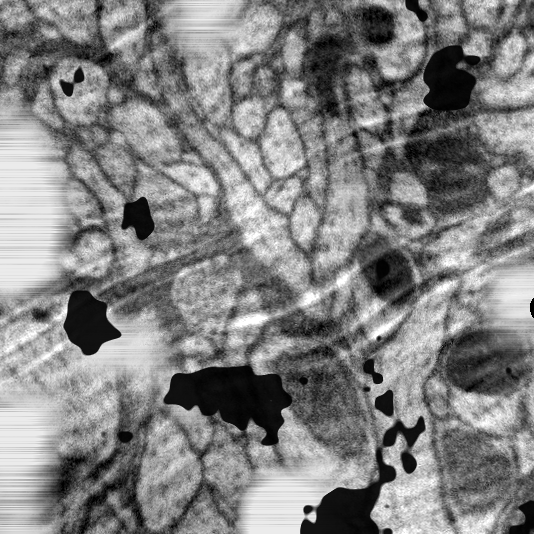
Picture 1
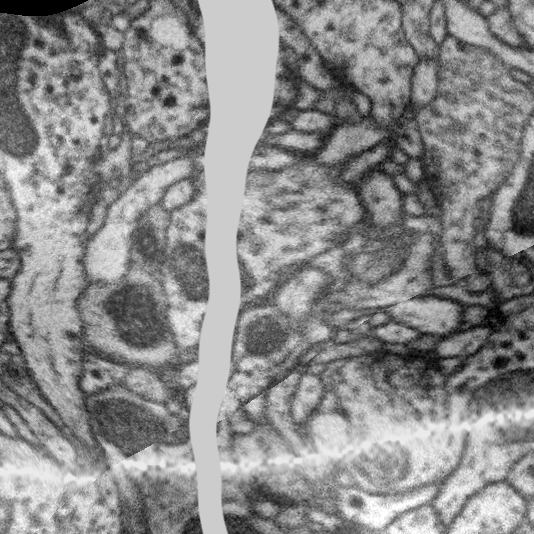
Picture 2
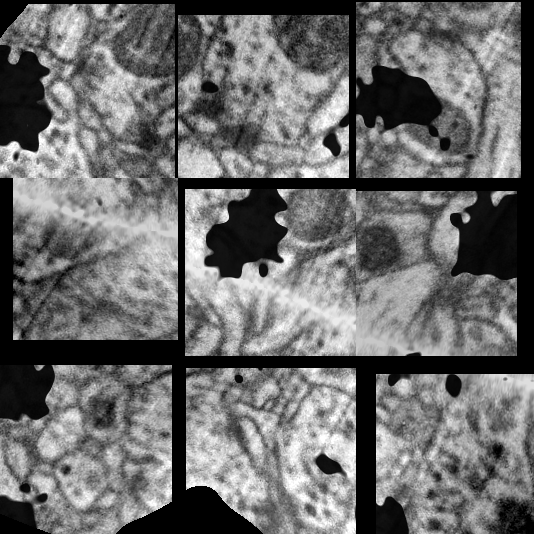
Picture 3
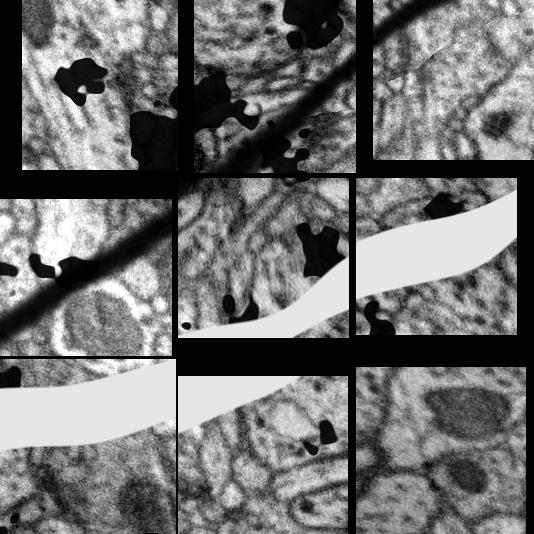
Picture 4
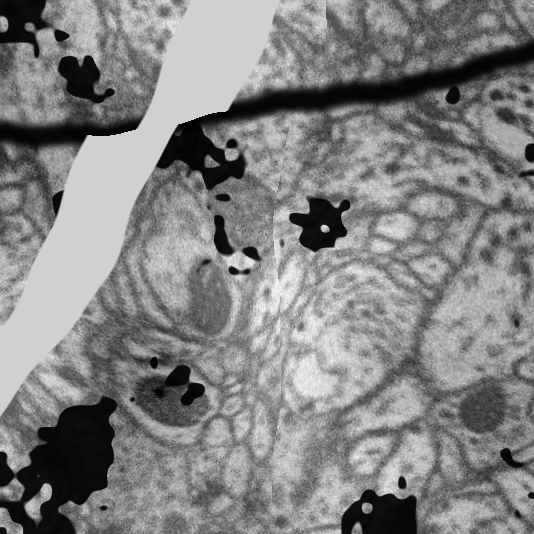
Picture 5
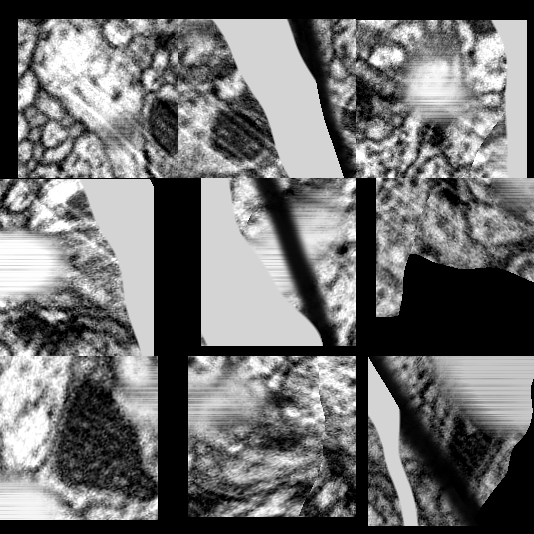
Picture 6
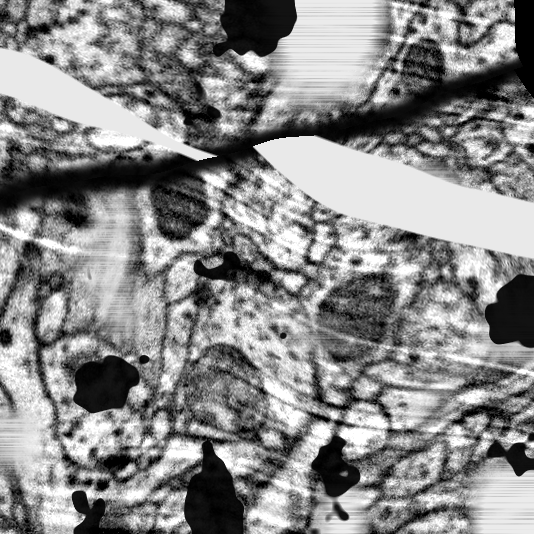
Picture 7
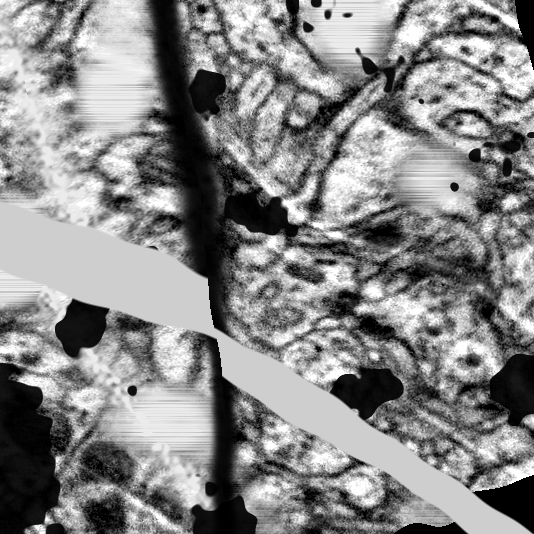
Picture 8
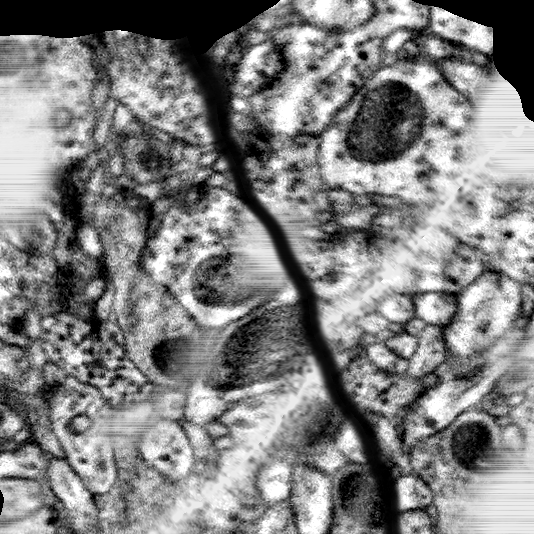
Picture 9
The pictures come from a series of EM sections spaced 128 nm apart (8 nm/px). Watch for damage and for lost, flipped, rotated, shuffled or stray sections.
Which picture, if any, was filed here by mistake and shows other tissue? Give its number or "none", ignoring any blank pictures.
1

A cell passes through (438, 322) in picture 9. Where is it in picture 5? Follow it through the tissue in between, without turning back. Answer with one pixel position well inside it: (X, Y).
(429, 204)

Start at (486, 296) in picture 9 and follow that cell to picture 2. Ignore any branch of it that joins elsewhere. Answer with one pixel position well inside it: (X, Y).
(509, 397)

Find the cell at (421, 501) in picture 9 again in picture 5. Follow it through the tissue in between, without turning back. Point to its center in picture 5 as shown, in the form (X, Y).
(364, 459)

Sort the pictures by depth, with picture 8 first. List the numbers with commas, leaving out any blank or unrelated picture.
8, 7, 3, 2, 4, 5, 6, 9

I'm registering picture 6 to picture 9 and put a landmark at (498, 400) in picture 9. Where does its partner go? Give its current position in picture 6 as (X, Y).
(146, 78)

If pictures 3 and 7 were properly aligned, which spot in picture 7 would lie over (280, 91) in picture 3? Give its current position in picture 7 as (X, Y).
(228, 313)

